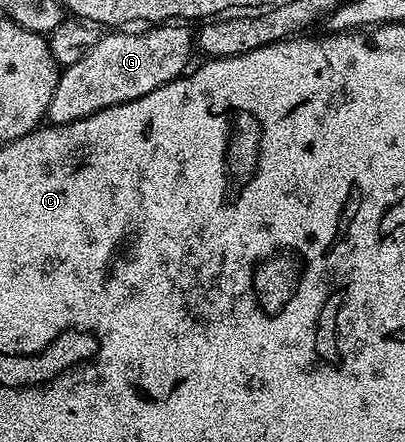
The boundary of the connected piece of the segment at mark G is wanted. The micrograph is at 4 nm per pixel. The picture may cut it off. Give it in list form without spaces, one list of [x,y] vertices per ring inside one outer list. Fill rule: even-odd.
[[[159,23],[154,27],[144,28],[147,29],[144,33],[111,31],[100,37],[92,49],[88,49],[81,59],[77,59],[77,63],[66,66],[60,72],[55,94],[47,108],[46,120],[53,125],[73,123],[77,119],[85,119],[105,107],[141,99],[141,95],[149,95],[149,91],[157,91],[157,87],[184,76],[188,72],[187,64],[191,61],[191,49],[193,53],[193,33],[192,30],[190,33],[183,25],[186,24]]]

